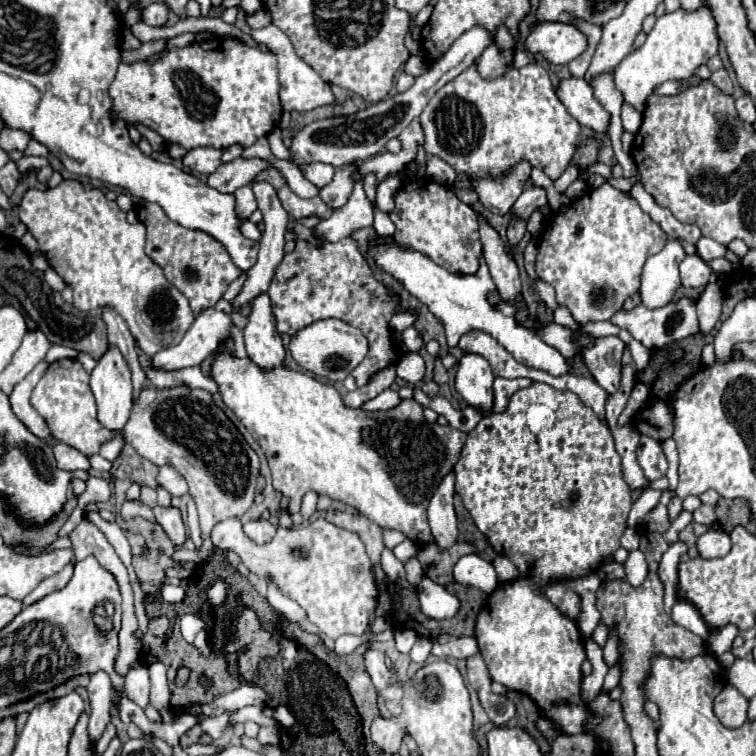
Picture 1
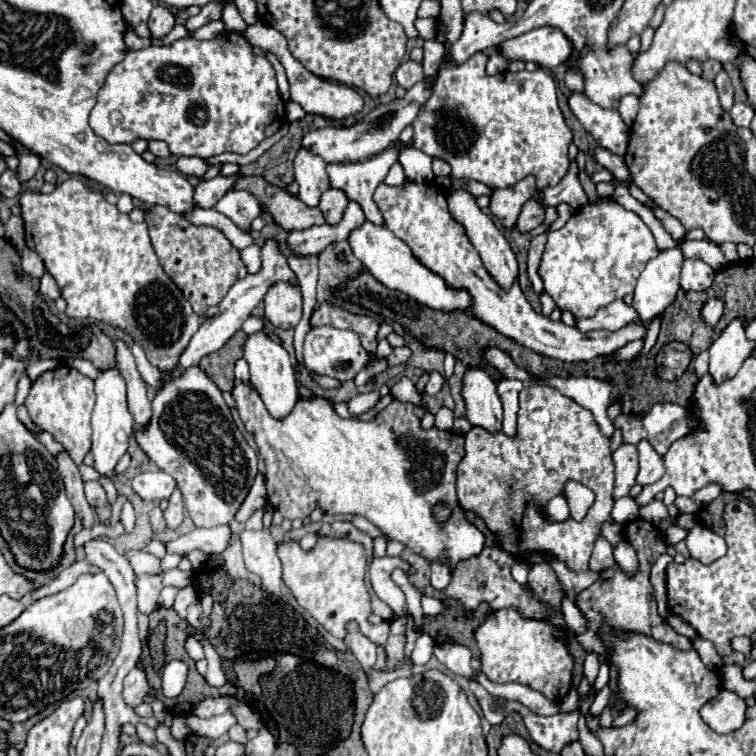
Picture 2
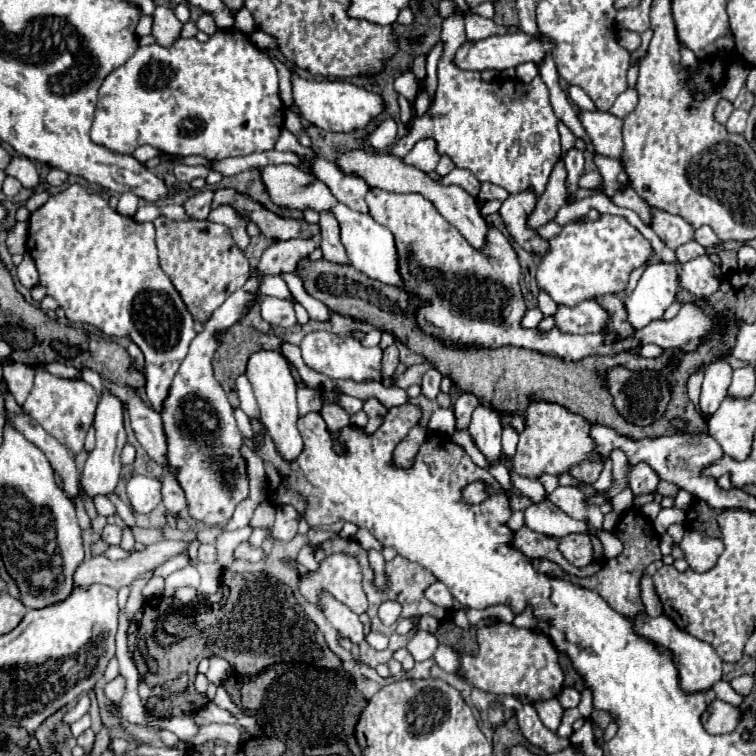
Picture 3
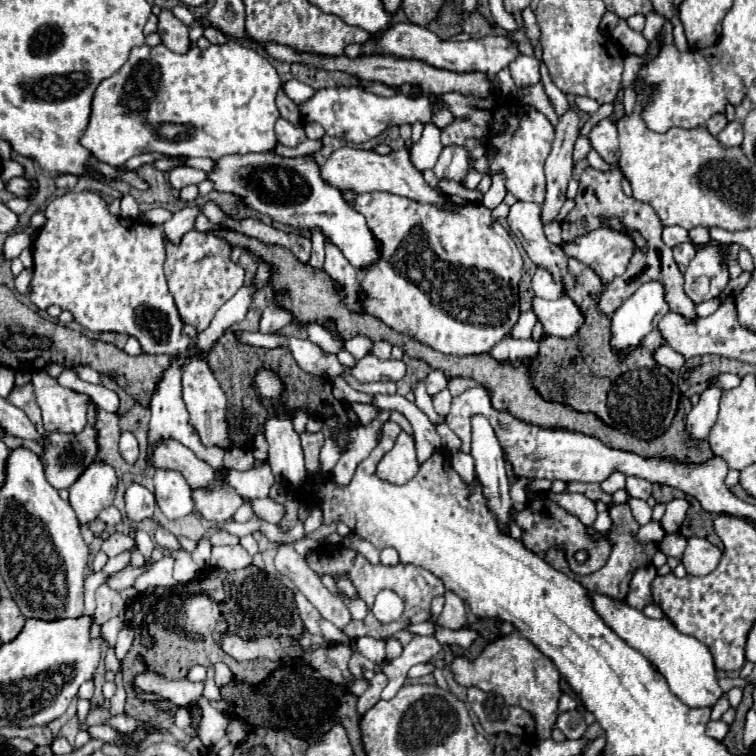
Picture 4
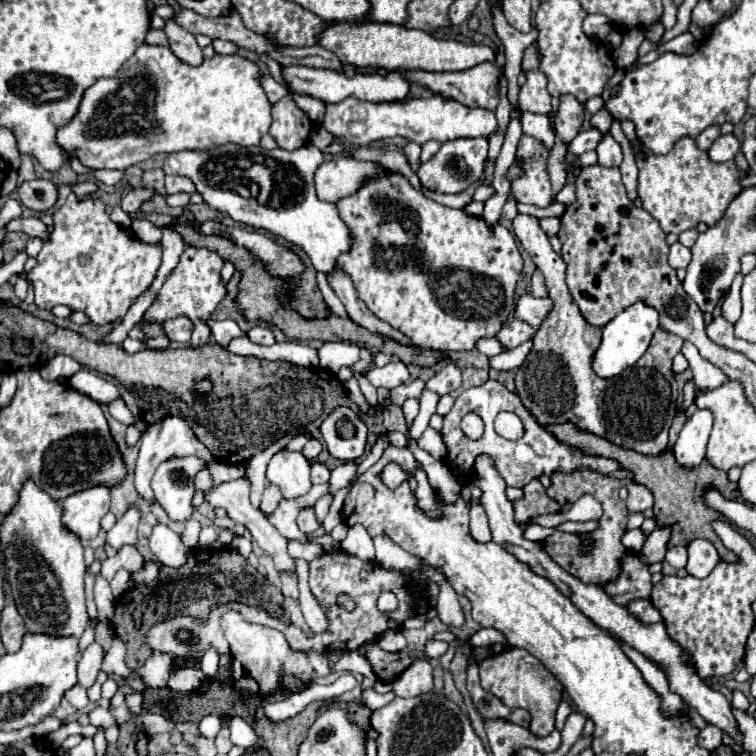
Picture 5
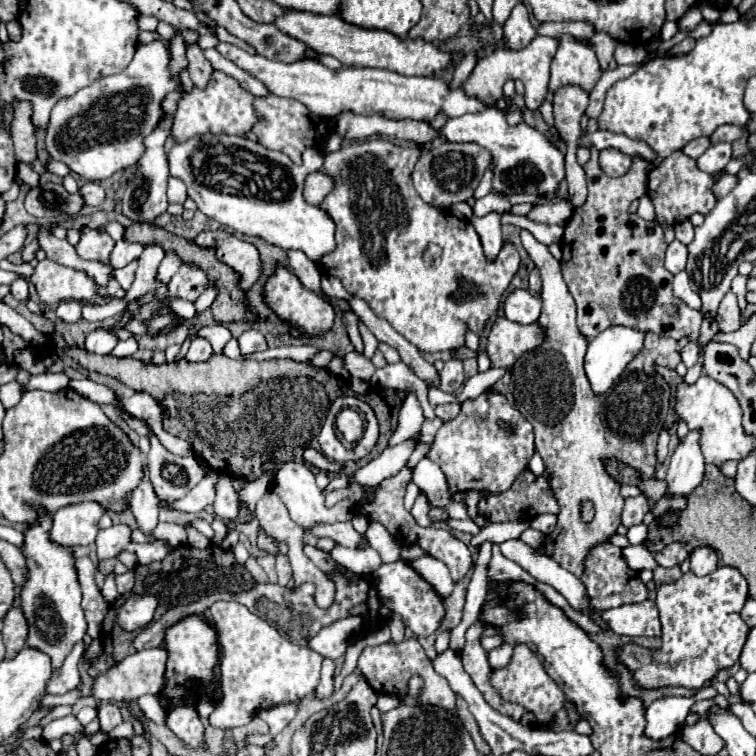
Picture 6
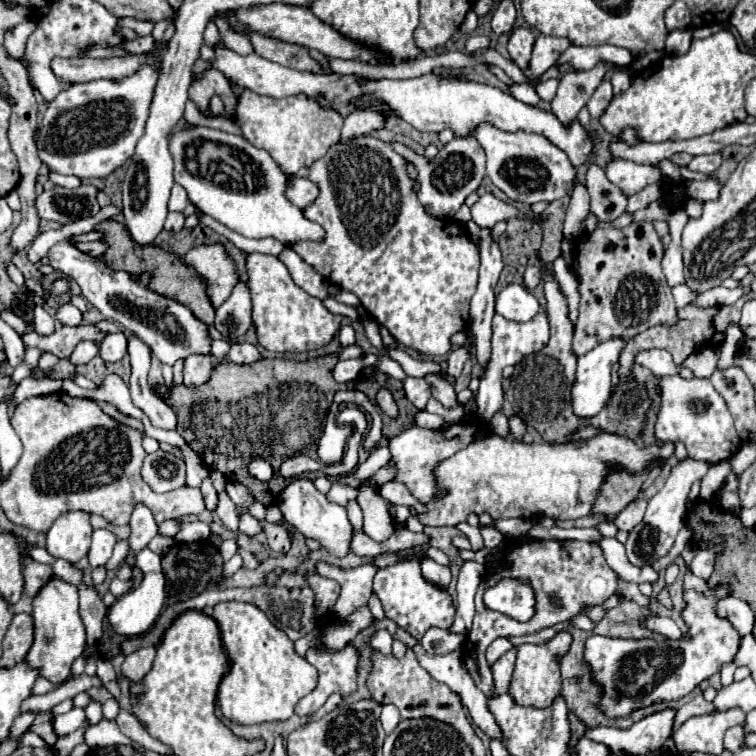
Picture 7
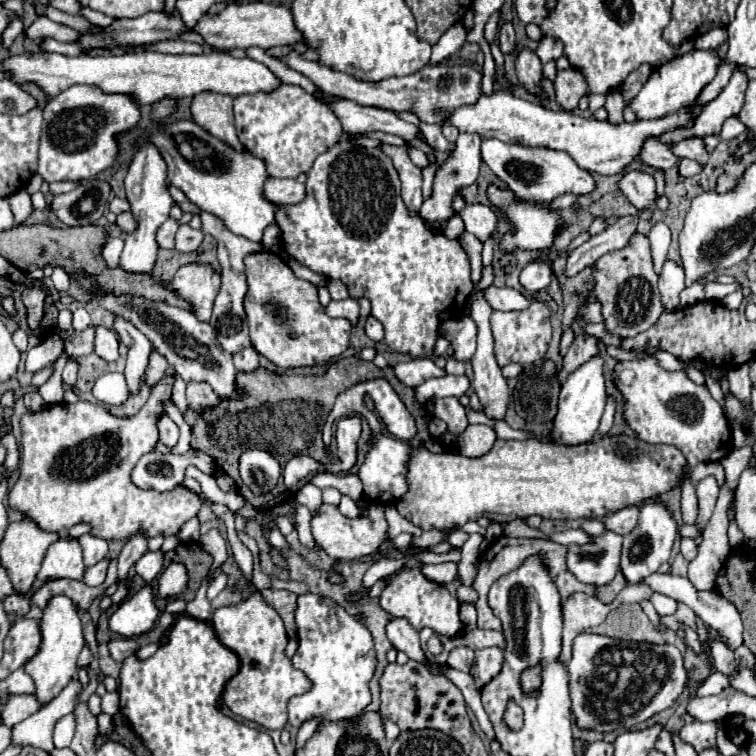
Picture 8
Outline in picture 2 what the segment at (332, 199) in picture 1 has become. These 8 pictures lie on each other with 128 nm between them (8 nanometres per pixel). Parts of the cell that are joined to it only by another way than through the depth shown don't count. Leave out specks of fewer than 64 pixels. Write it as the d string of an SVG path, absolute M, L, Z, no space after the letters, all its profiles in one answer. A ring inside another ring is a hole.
M336 188L326 190L318 204L318 208L322 210L322 214L326 218L326 224L330 224L330 226L336 226L342 220L346 206L348 206L348 198L344 196L344 192L340 192Z

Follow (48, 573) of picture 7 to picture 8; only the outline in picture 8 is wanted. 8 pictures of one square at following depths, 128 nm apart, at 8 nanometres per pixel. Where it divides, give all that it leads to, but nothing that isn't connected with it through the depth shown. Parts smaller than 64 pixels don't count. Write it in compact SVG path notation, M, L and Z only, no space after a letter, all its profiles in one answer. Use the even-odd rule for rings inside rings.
M112 568L108 570L108 576L110 578L102 586L98 586L98 588L86 588L86 584L82 580L52 580L52 584L44 584L44 588L40 588L40 592L36 592L36 596L32 598L32 604L40 606L44 610L52 596L62 594L62 596L68 596L78 610L88 610L90 602L94 598L102 596L108 584L116 582L116 572L112 572Z

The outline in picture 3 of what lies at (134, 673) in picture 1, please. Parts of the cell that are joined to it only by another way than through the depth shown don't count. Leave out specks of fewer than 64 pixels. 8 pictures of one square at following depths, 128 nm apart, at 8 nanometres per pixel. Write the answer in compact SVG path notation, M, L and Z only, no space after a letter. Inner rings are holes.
M118 676L118 678L114 678L112 682L108 682L108 684L104 686L104 692L106 692L106 696L108 696L112 702L120 704L122 694L124 694L124 678Z

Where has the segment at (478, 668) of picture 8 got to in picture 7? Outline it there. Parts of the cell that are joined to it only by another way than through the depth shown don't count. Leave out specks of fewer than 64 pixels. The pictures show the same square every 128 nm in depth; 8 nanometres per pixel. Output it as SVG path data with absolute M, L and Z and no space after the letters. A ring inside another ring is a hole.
M496 638L490 646L488 646L488 650L486 650L486 660L488 660L488 664L494 664L500 656L504 656L508 650L512 648L512 644L506 640L506 638Z

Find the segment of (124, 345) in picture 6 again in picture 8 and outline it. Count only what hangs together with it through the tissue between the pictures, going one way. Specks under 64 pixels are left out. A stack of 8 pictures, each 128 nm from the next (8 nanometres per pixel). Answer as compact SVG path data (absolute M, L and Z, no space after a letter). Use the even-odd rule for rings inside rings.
M98 326L94 328L96 330L96 336L94 336L94 352L108 360L108 362L114 362L118 358L118 346L116 346L116 334L104 326Z

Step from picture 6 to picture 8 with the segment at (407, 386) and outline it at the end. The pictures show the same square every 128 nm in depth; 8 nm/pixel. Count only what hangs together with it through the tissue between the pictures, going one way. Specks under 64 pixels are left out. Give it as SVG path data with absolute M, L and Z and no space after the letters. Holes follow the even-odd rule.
M444 376L444 378L430 378L424 384L420 384L416 388L416 398L418 402L426 402L426 400L436 400L436 398L460 398L468 392L470 382L466 376Z

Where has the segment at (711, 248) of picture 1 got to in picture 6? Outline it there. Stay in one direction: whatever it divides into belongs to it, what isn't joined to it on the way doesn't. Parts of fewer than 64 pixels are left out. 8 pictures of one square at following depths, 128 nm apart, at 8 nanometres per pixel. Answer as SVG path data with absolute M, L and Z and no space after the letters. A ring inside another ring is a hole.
M674 240L672 244L668 244L668 250L666 250L666 258L664 258L664 266L668 272L672 274L678 274L680 270L684 270L686 266L686 258L688 258L688 250L682 242Z

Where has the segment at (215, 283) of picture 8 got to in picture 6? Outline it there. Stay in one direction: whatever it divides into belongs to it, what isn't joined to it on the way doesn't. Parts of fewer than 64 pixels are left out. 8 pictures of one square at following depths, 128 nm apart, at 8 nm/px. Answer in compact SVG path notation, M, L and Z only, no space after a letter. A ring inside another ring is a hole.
M224 230L202 232L202 234L198 234L198 238L194 242L200 248L214 248L216 250L218 260L222 264L230 266L238 274L238 288L240 290L246 292L258 280L260 258L258 258L258 250L252 244L242 242Z

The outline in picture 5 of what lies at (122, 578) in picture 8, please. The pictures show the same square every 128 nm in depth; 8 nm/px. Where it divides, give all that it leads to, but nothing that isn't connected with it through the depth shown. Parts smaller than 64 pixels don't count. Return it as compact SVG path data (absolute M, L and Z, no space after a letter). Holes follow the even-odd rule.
M168 416L164 418L160 424L152 424L148 426L148 432L142 436L140 440L140 456L138 456L138 462L136 462L136 476L134 476L134 486L138 490L138 494L152 506L154 504L154 494L152 494L152 488L150 488L150 478L156 470L156 466L172 456L200 456L202 460L208 460L214 462L212 454L208 452L208 448L194 436L194 432L190 430L190 424L188 420L184 418L178 418L178 416Z

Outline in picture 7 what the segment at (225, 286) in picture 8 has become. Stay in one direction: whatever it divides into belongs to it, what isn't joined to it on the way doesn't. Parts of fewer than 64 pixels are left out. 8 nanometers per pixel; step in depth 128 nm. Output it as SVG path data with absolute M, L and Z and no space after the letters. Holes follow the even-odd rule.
M238 282L230 294L230 298L216 310L214 328L230 342L244 336L252 326L252 302L250 302L250 290L246 282Z

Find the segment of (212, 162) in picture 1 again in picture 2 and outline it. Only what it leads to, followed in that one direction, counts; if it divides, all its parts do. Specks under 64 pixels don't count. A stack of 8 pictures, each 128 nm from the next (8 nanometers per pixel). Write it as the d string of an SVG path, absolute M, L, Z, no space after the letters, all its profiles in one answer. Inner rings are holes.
M182 156L182 158L178 158L176 168L184 176L198 176L198 178L202 178L204 172L208 170L208 164L202 158L186 158L186 156Z

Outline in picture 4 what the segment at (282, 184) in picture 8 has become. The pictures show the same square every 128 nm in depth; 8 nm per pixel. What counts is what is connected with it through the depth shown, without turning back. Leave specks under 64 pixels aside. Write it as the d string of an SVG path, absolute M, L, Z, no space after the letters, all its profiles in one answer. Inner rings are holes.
M350 146L338 148L330 154L330 158L326 160L326 164L320 166L320 176L326 184L330 184L332 188L340 190L340 192L356 192L356 194L364 194L364 192L374 192L374 190L382 190L382 192L392 192L398 196L406 196L412 198L416 202L422 204L436 204L442 208L460 208L450 204L444 196L436 194L436 190L432 190L422 174L416 170L416 166L410 162L410 156L406 152L406 148L380 156L374 150L356 150Z

